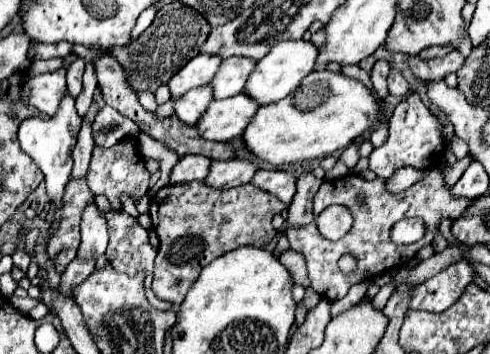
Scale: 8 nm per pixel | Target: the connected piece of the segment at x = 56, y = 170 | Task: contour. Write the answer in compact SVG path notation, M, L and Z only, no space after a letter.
M67 95L63 101L61 101L61 107L59 111L51 117L51 119L25 119L19 127L19 141L21 141L21 149L39 165L39 169L43 171L45 175L45 185L47 185L47 195L53 203L53 223L47 231L47 237L45 241L55 235L57 227L59 227L59 215L63 213L63 195L65 195L65 187L71 179L71 169L73 169L73 157L71 157L71 151L77 143L77 133L81 129L81 117L77 115L75 107L73 107L75 99L71 99L71 95Z

